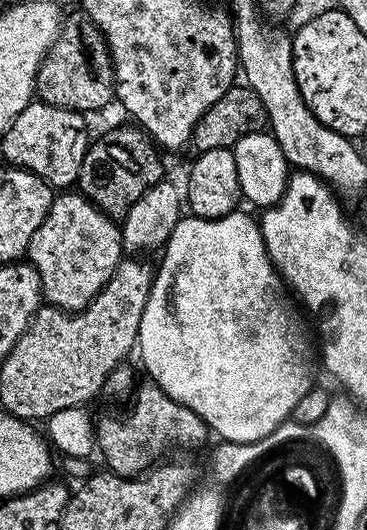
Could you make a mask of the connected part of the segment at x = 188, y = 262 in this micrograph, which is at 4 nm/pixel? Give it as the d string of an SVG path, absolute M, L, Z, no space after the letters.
M237 209L221 219L181 217L178 225L174 225L174 233L170 233L167 243L162 248L162 254L159 256L159 258L161 257L160 267L158 263L154 271L152 291L148 294L146 309L142 313L138 340L138 355L140 351L140 359L144 362L145 369L148 370L147 378L151 382L157 383L170 397L174 397L174 401L194 409L194 413L198 413L198 417L202 417L208 424L209 432L213 436L221 435L224 443L253 443L274 433L274 429L289 422L294 405L298 405L302 393L306 393L314 386L314 379L312 379L314 339L310 334L309 324L308 327L304 324L305 316L302 314L301 308L297 306L293 296L286 290L284 280L280 278L275 265L266 253L259 222L255 218L251 219L250 216L243 215L242 212L243 210Z

